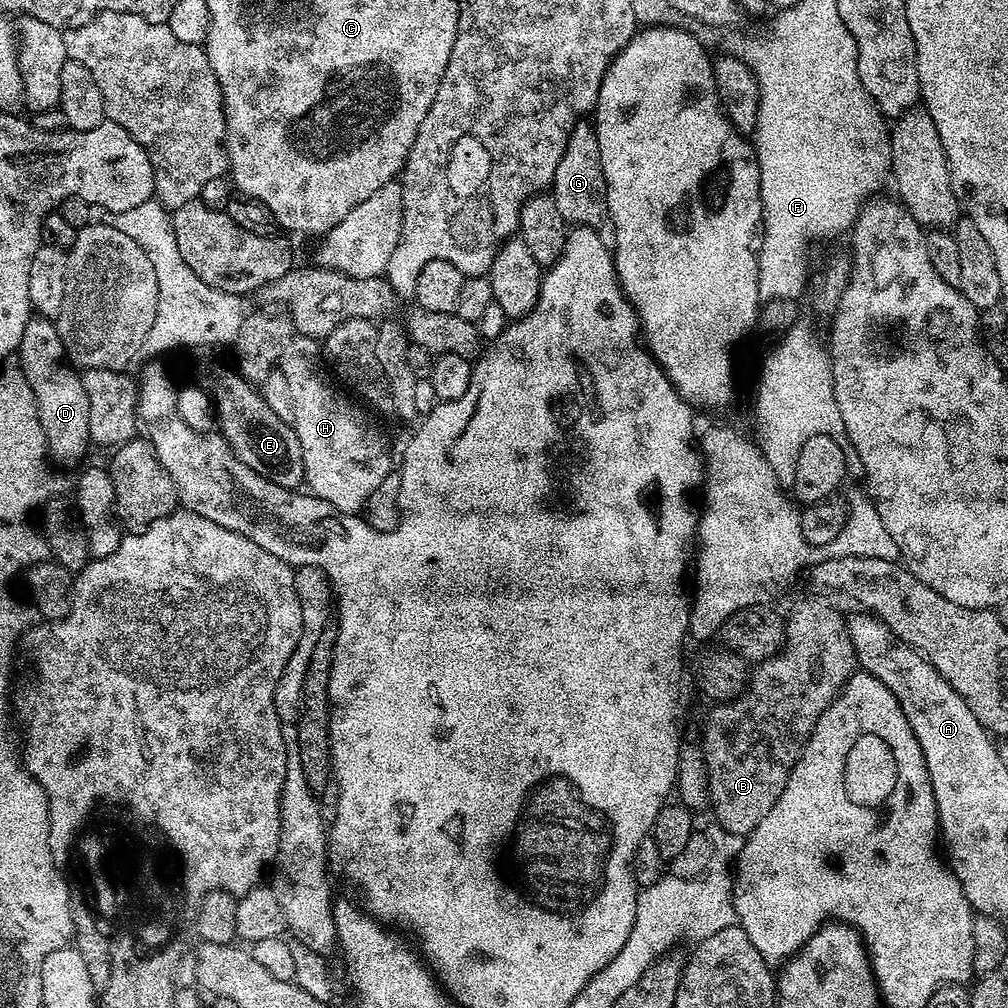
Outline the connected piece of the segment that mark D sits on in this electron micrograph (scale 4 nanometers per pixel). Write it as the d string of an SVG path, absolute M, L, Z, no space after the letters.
M33 315L31 319L29 319L28 325L26 326L26 330L22 330L22 338L20 339L20 346L18 349L18 357L20 356L20 361L18 361L18 367L21 372L24 373L24 377L26 378L26 382L30 386L30 390L34 394L34 402L38 406L38 418L42 422L42 430L46 434L46 438L48 439L48 451L50 453L51 459L53 461L61 460L64 464L72 464L75 460L80 460L84 456L84 451L87 448L90 448L90 441L88 439L88 435L90 434L90 398L86 398L86 390L84 389L84 381L82 379L81 373L77 371L75 367L70 363L67 356L64 354L64 343L62 342L62 338L58 334L58 330L56 329L55 323L47 316L38 316Z

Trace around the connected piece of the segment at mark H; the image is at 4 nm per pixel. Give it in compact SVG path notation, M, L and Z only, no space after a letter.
M293 335L280 359L278 371L286 374L290 395L294 397L292 427L302 446L307 491L328 500L342 512L359 513L367 505L370 494L374 494L374 490L378 490L385 478L394 472L392 452L379 426L355 404L357 401L351 395L343 396L335 388L337 385L324 377L326 368L322 363L321 341Z

